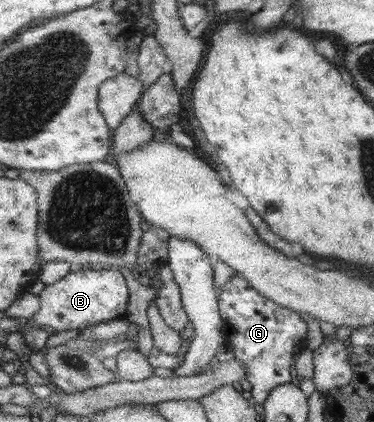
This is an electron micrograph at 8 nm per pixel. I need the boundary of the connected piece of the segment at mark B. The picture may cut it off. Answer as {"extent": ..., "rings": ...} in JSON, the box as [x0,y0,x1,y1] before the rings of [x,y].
{"extent":[32,268,126,332],"rings":[[[89,268],[83,272],[68,272],[59,281],[45,285],[39,297],[41,309],[32,320],[58,332],[81,331],[100,322],[126,317],[126,278],[118,268],[102,268],[102,270]]]}

